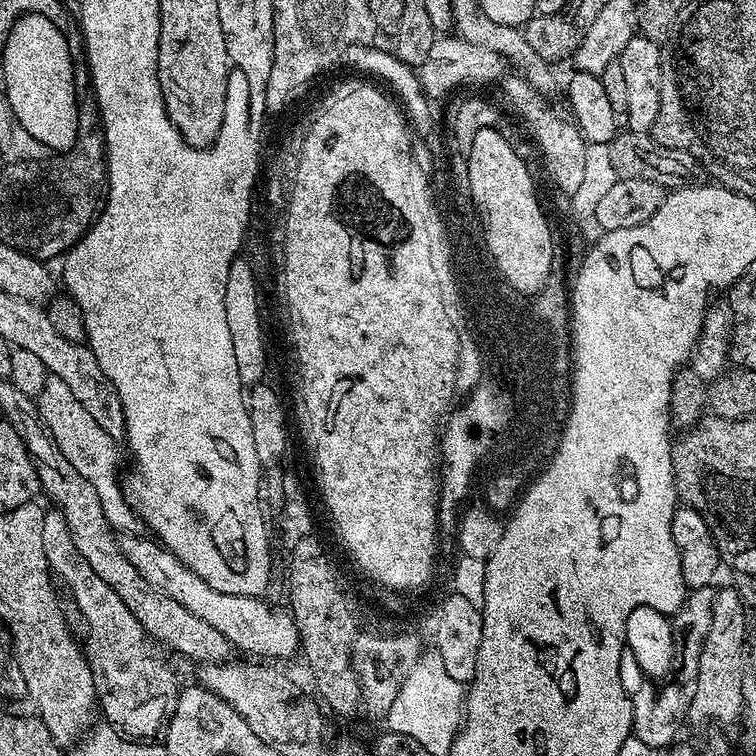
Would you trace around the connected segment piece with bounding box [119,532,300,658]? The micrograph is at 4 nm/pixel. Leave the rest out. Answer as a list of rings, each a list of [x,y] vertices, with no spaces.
[[[125,532],[119,537],[122,554],[126,554],[134,565],[134,570],[154,586],[154,590],[162,590],[166,598],[174,598],[178,606],[186,606],[190,614],[202,618],[202,622],[214,626],[218,634],[222,634],[233,649],[249,652],[252,658],[272,658],[268,656],[297,655],[300,648],[300,631],[296,628],[296,619],[291,611],[271,608],[267,599],[259,596],[239,596],[238,594],[222,594],[222,590],[214,590],[194,570],[190,570],[170,549],[161,546],[151,535],[140,536],[136,532]]]

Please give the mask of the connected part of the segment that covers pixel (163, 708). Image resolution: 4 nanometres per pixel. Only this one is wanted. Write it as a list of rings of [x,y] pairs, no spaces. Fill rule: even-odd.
[[[55,506],[49,507],[42,518],[42,548],[46,550],[48,567],[53,577],[72,591],[72,600],[76,603],[85,626],[88,627],[86,655],[94,678],[99,711],[101,713],[104,711],[108,715],[105,716],[107,723],[125,737],[137,742],[155,737],[152,735],[156,731],[159,733],[165,727],[172,711],[176,709],[176,700],[182,691],[181,685],[176,685],[175,674],[164,665],[163,658],[156,653],[157,645],[142,626],[142,622],[138,622],[138,618],[130,614],[130,606],[126,606],[126,602],[122,602],[122,598],[118,598],[118,594],[114,594],[114,590],[110,590],[110,586],[106,586],[102,578],[98,578],[90,562],[82,558],[78,546],[74,546],[74,534],[70,534],[70,526],[66,526],[66,518],[62,518],[60,509]]]

